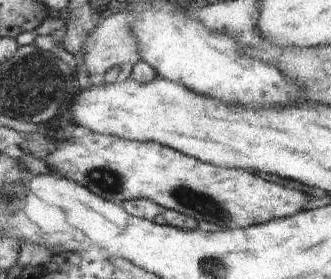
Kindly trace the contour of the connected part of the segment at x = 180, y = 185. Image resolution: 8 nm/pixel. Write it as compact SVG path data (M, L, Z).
M91 133L70 138L48 154L50 171L116 204L149 199L163 209L207 221L222 229L247 228L298 215L312 196L268 182L253 172L216 167L155 141L132 141Z

